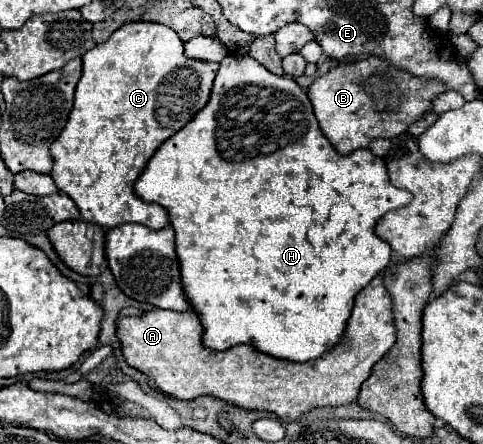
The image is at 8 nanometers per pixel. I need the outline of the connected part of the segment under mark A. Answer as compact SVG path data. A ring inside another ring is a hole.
M376 276L356 296L352 316L348 320L344 340L312 362L288 362L260 350L240 344L226 352L202 346L204 326L196 312L150 310L142 316L122 318L116 336L120 340L126 362L148 376L150 386L178 400L194 400L198 396L216 396L244 410L264 410L278 416L280 422L294 422L298 416L316 406L344 406L358 398L358 388L370 376L372 366L396 342L396 324L392 298Z

